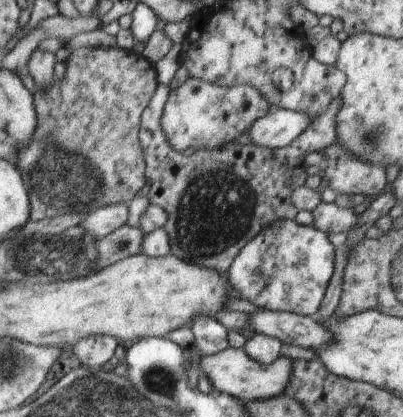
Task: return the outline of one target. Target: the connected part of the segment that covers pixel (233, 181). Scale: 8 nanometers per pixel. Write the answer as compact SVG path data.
M158 83L150 104L142 114L142 124L140 124L140 146L147 164L147 180L151 182L150 204L160 205L168 213L169 219L165 229L170 235L171 253L176 255L176 258L226 274L227 268L235 260L240 249L251 241L256 233L260 233L274 221L284 219L294 221L298 210L291 202L291 194L295 188L304 185L307 177L306 165L302 163L302 158L310 152L322 151L333 144L335 115L340 108L341 98L339 94L332 98L325 110L313 117L310 124L285 147L271 149L247 141L239 141L210 150L198 148L189 157L179 159L178 151L171 145L160 124L170 92L169 85Z

